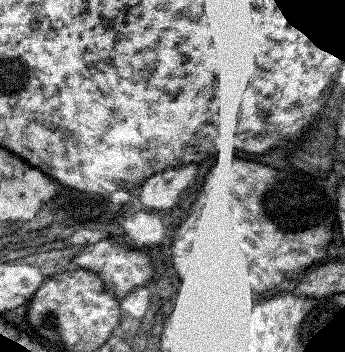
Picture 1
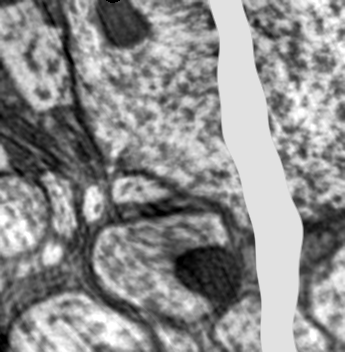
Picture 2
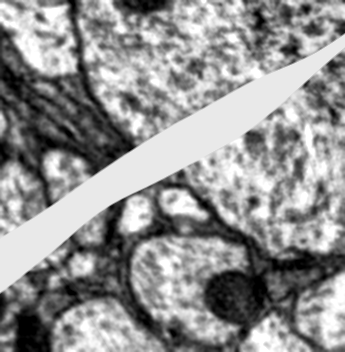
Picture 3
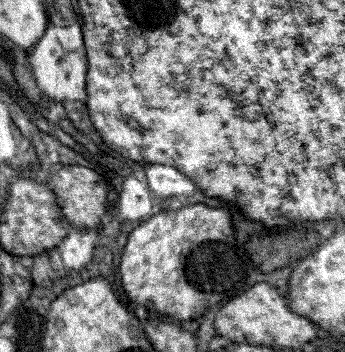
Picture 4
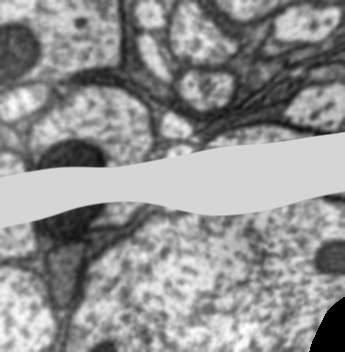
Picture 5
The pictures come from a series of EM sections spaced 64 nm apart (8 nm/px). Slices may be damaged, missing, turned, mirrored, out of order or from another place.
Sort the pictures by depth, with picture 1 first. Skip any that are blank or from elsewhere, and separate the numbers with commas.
1, 2, 3, 4, 5

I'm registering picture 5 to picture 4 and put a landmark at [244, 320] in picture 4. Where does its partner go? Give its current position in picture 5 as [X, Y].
[3, 169]

